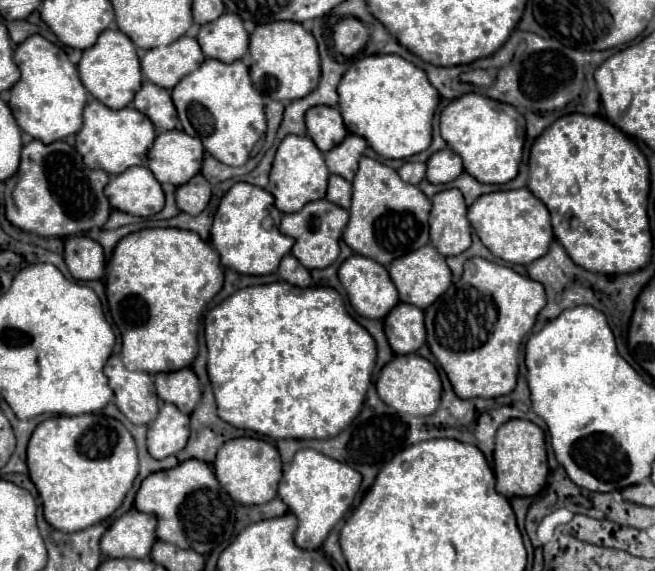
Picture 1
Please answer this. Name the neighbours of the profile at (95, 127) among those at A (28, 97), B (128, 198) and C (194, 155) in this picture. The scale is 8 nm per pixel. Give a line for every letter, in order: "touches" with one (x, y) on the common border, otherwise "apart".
A: touches (82, 118)
B: touches (127, 169)
C: touches (150, 149)

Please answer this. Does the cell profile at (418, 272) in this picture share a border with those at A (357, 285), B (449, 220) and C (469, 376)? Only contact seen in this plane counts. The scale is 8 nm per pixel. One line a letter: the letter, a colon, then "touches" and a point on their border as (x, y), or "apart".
A: touches (393, 283)
B: touches (437, 250)
C: touches (440, 296)

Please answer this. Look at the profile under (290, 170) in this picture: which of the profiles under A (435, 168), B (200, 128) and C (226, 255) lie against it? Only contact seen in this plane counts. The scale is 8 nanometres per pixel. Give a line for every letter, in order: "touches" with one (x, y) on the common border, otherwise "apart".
A: apart
B: apart
C: touches (273, 201)

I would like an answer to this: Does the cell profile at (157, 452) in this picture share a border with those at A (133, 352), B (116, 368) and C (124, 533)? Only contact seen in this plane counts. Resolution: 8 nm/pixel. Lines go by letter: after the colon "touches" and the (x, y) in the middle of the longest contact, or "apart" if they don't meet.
A: apart
B: touches (156, 416)
C: apart

